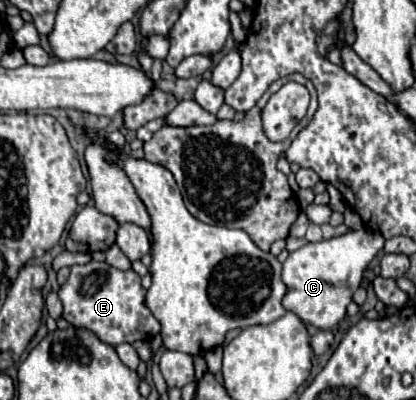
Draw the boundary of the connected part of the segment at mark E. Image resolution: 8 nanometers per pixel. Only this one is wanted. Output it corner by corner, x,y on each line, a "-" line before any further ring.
90,261
86,265
72,265
66,285
58,291
64,305
64,319
72,327
92,331
100,341
116,347
120,343
132,343
138,339
150,341
158,331
160,323
146,307
146,289
140,285
140,277
128,269
120,271
108,263

